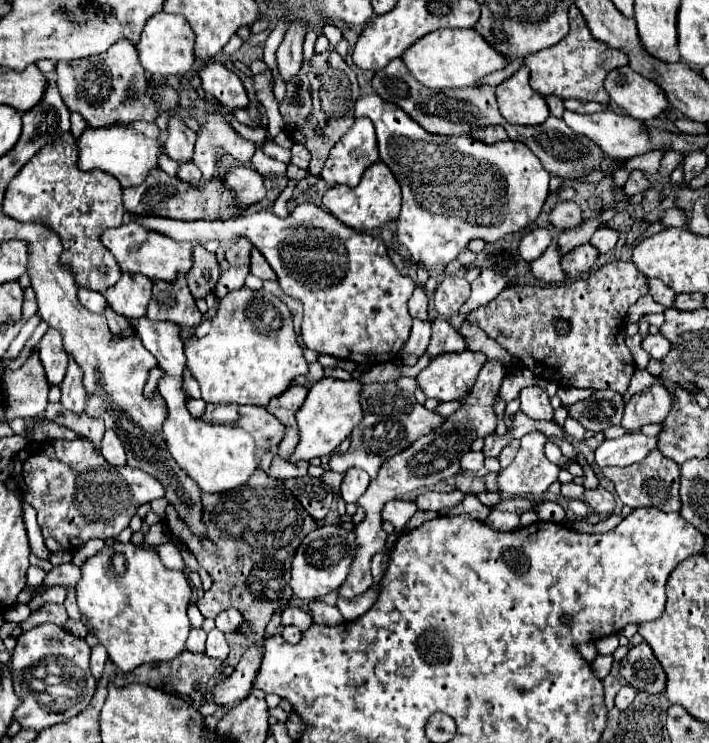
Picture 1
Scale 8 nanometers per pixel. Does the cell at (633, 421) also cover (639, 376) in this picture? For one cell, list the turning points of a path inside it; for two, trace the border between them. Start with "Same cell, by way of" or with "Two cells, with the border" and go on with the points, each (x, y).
Two cells, with the border (626, 402), (629, 401), (629, 399), (632, 399), (632, 396), (634, 394), (639, 394), (648, 391), (654, 385), (655, 378)

